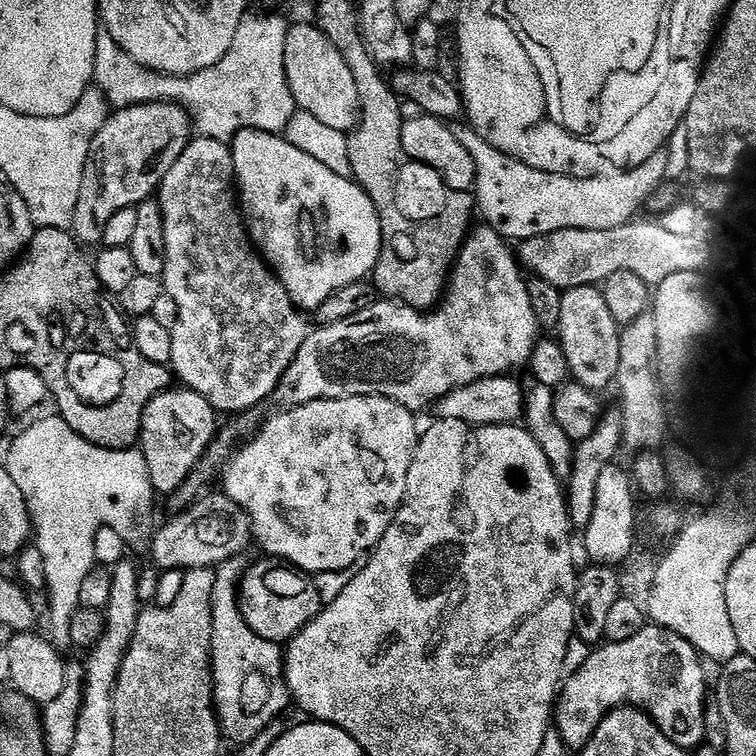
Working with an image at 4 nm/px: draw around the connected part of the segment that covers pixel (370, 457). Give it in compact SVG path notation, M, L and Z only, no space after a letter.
M355 396L354 398L342 398L341 400L315 400L302 405L301 408L280 410L277 413L277 416L272 417L269 421L267 419L260 431L235 453L223 473L223 476L225 475L225 489L223 491L227 498L236 503L248 516L249 522L252 524L255 543L260 543L262 551L277 556L280 559L277 561L283 562L304 574L346 572L355 569L380 543L380 539L384 537L396 513L401 511L404 504L406 478L415 457L418 443L417 417L410 410L398 406L398 402L390 402L390 398L378 398L377 396Z

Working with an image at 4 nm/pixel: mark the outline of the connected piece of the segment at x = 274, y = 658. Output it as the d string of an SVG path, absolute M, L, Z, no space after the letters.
M228 560L215 569L212 595L212 698L216 701L221 733L227 739L229 736L237 740L240 746L262 734L290 700L288 681L284 678L285 649L258 638L240 613L238 585L246 572L242 561Z

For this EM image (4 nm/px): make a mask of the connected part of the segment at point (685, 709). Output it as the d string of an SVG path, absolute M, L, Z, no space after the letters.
M645 626L641 632L634 634L627 642L617 644L605 643L597 647L584 660L584 665L567 677L562 691L554 705L554 728L560 733L566 747L579 750L588 745L588 739L598 730L604 717L615 708L638 708L645 712L653 722L674 742L674 746L685 750L699 749L705 743L704 731L706 730L706 714L704 709L710 700L710 680L704 677L705 665L702 657L690 642L683 640L665 628Z

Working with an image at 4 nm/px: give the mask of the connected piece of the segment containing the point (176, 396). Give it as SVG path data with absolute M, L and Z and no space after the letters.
M173 386L167 392L160 392L148 403L142 414L138 447L146 458L146 470L150 474L152 487L157 493L175 494L188 481L189 476L196 471L199 460L204 457L208 447L216 439L218 431L216 419L218 419L218 413L215 408L210 406L210 402L206 402L206 398L202 398L202 394L183 386Z

